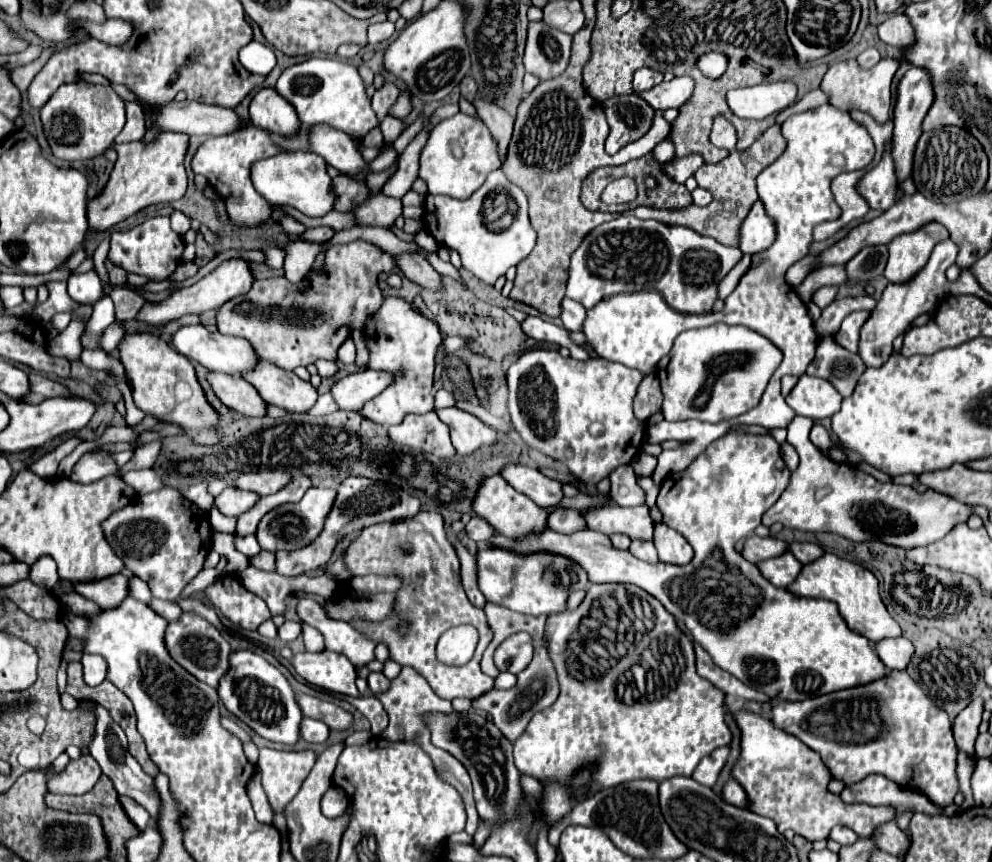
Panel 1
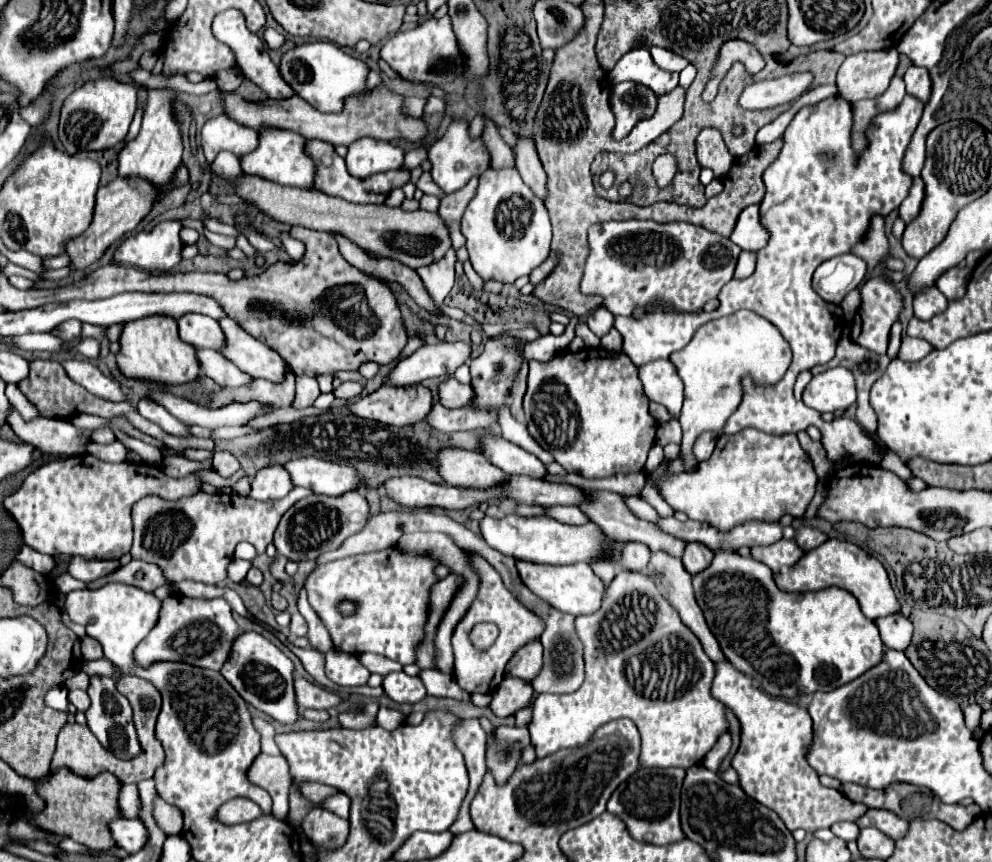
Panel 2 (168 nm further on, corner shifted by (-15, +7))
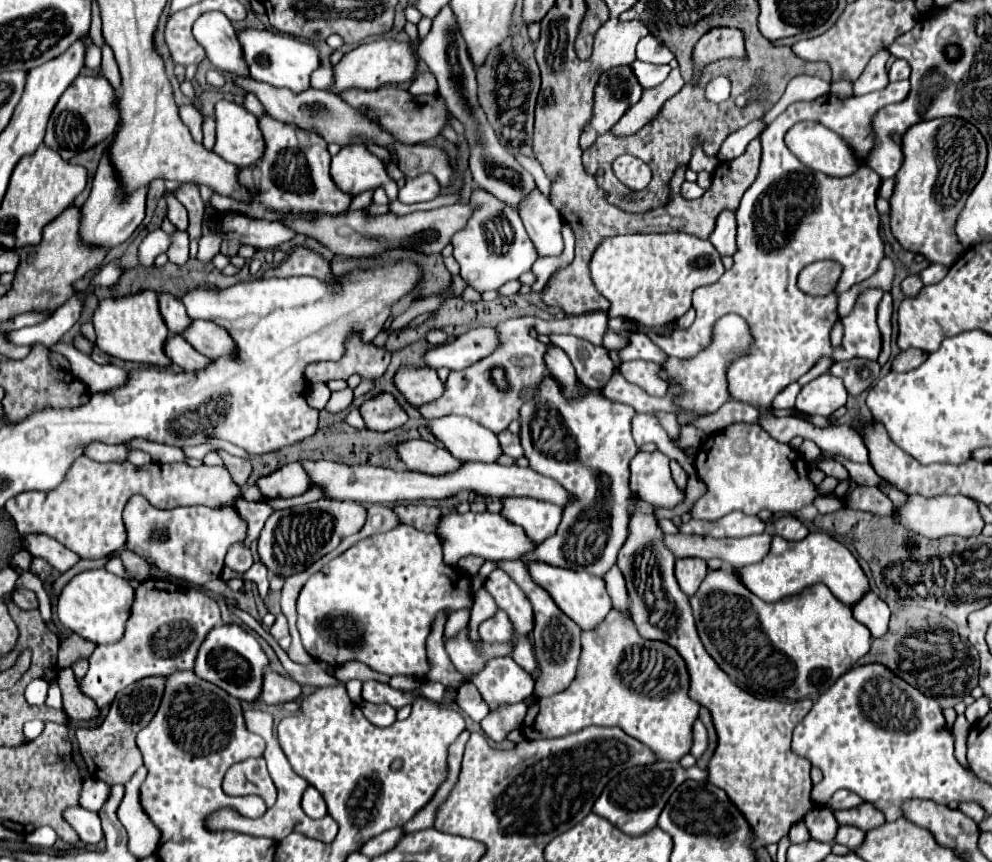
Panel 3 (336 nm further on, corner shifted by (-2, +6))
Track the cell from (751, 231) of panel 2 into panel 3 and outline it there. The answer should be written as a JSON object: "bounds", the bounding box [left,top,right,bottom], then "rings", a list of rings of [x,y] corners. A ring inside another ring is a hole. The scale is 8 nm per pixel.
{"bounds":[709,211,737,255],"rings":[[[723,211],[717,217],[717,225],[715,225],[713,233],[709,235],[709,241],[715,245],[715,249],[719,249],[721,255],[733,255],[737,251],[735,233],[737,233],[735,213],[733,211]]]}

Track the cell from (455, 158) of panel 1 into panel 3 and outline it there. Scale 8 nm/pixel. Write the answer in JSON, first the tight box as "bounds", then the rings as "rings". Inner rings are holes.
{"bounds":[399,177,439,203],"rings":[[[415,177],[407,179],[407,183],[399,189],[399,201],[401,203],[421,203],[421,201],[431,201],[439,195],[439,185],[435,185],[435,177]]]}

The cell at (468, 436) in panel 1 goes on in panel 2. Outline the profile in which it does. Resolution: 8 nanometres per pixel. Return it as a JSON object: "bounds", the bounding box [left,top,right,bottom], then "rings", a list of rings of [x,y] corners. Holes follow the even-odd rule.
{"bounds":[438,378,474,408],"rings":[[[450,378],[440,384],[438,400],[442,400],[442,406],[446,408],[470,408],[470,404],[474,404],[472,394],[474,394],[472,386],[460,384],[454,378]]]}

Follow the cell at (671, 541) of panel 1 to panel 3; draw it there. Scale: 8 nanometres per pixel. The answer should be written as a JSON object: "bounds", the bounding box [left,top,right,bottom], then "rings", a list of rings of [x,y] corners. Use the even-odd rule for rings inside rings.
{"bounds":[675,559,707,597],"rings":[[[677,559],[675,565],[675,577],[679,581],[679,587],[685,595],[693,597],[701,585],[701,581],[707,575],[707,563],[703,559]]]}

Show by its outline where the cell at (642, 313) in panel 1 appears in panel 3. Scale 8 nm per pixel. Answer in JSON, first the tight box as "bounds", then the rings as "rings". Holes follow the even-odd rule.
{"bounds":[649,81,909,463],"rings":[[[895,81],[895,83],[889,83],[885,89],[867,93],[863,97],[853,95],[847,99],[839,99],[833,93],[827,93],[827,95],[817,97],[813,101],[801,101],[801,103],[789,105],[785,109],[785,113],[781,113],[759,135],[761,149],[763,149],[761,169],[759,169],[755,183],[747,189],[747,193],[741,199],[739,209],[737,209],[737,253],[733,255],[733,267],[723,273],[719,283],[699,287],[693,293],[693,309],[697,311],[697,317],[689,329],[673,331],[663,341],[659,341],[659,335],[649,333],[653,343],[659,345],[669,357],[691,359],[697,353],[701,353],[703,349],[707,349],[707,345],[711,343],[711,337],[713,337],[713,325],[719,317],[723,317],[727,313],[741,315],[749,325],[751,345],[749,345],[745,355],[737,357],[727,367],[727,383],[729,383],[731,397],[741,401],[741,403],[749,403],[749,405],[757,407],[763,415],[759,425],[767,433],[771,433],[773,439],[777,439],[781,443],[789,443],[793,437],[801,435],[803,439],[815,441],[823,449],[825,455],[839,453],[839,455],[845,455],[847,459],[859,461],[859,463],[867,463],[867,447],[863,445],[863,439],[859,435],[855,435],[855,431],[849,425],[833,425],[833,427],[821,429],[821,427],[815,427],[815,425],[801,421],[801,419],[791,419],[791,417],[777,419],[769,413],[769,407],[771,407],[773,397],[781,389],[785,389],[787,385],[797,381],[801,375],[805,375],[817,363],[817,359],[823,355],[831,355],[831,357],[835,357],[835,361],[847,361],[847,359],[855,359],[855,357],[865,357],[865,359],[877,361],[877,357],[881,353],[881,333],[879,333],[876,321],[878,305],[883,298],[881,289],[869,289],[859,297],[855,309],[847,317],[843,317],[843,343],[839,347],[831,345],[831,329],[837,321],[841,321],[841,317],[837,313],[837,297],[843,291],[851,289],[853,285],[875,275],[881,259],[885,257],[885,253],[883,253],[885,245],[883,245],[883,239],[879,237],[879,213],[875,209],[875,199],[879,193],[881,177],[877,173],[871,173],[869,169],[865,169],[863,173],[853,173],[851,177],[829,177],[823,173],[811,173],[811,169],[801,165],[795,159],[795,155],[787,149],[783,137],[795,123],[809,119],[809,121],[819,121],[819,123],[827,125],[829,129],[833,129],[835,133],[839,133],[843,137],[849,135],[847,139],[851,139],[851,147],[855,147],[855,151],[859,151],[859,153],[867,153],[867,149],[871,149],[871,125],[867,125],[867,121],[871,121],[873,115],[877,113],[877,109],[885,107],[887,103],[903,101],[903,97],[907,93],[909,93],[909,81]],[[861,111],[875,111],[875,113],[861,113]],[[859,115],[861,115],[861,125],[859,123],[851,125],[851,119],[859,119]],[[823,259],[831,259],[831,261],[841,263],[843,273],[847,275],[847,281],[839,281],[835,291],[829,293],[827,297],[813,297],[813,295],[803,293],[797,287],[799,271],[803,267],[807,267],[809,263],[823,261]]]}

